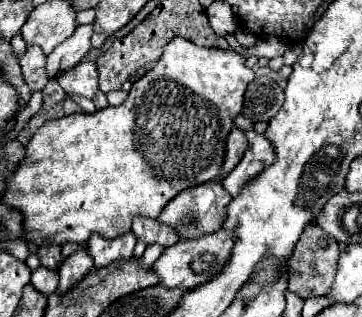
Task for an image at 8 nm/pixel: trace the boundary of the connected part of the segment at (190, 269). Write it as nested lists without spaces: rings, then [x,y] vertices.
[[[219,230],[215,234],[207,234],[201,236],[199,240],[179,240],[177,244],[169,246],[161,258],[153,264],[155,274],[161,278],[161,284],[165,288],[197,288],[199,284],[211,280],[213,276],[217,276],[223,270],[223,264],[227,264],[231,248],[235,244],[235,234],[227,232],[227,230]]]

